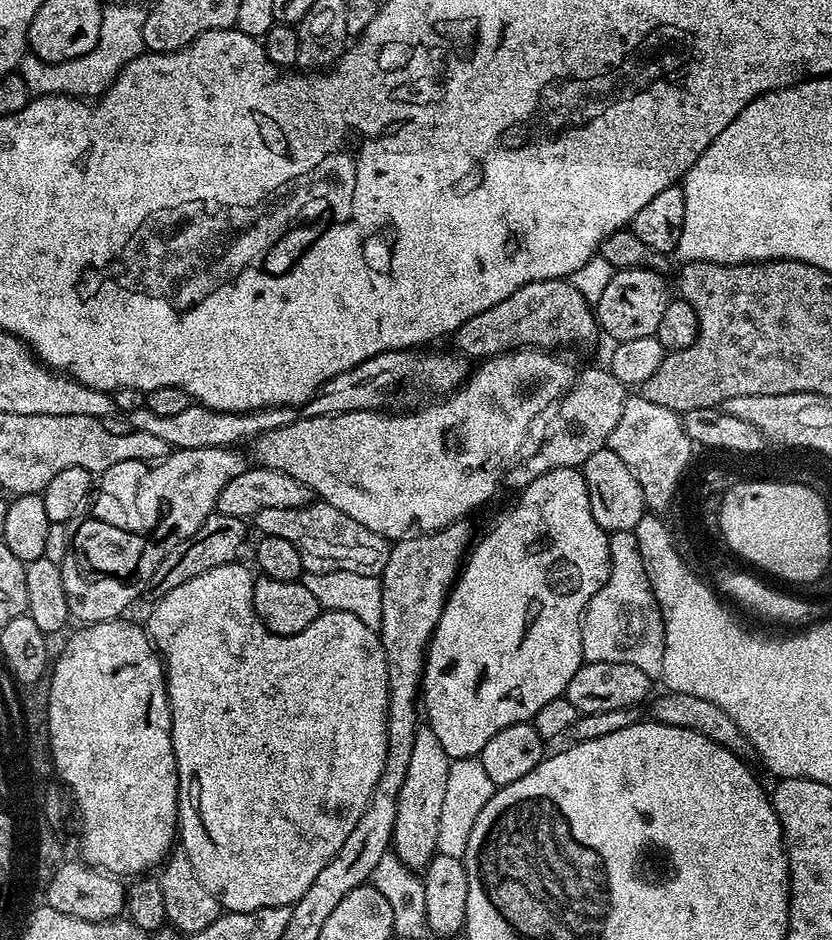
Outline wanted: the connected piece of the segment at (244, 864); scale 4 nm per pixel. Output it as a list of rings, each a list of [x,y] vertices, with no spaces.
[[[240,562],[208,568],[206,574],[198,574],[198,578],[190,578],[190,582],[182,582],[182,586],[174,586],[174,590],[170,590],[166,595],[155,601],[151,605],[152,613],[148,616],[148,624],[146,623],[146,631],[152,643],[155,644],[156,651],[160,653],[164,661],[164,681],[168,683],[168,705],[172,715],[172,745],[178,766],[178,814],[180,815],[178,840],[182,845],[182,851],[190,858],[190,866],[194,866],[194,874],[198,874],[198,882],[202,882],[202,886],[206,886],[206,890],[210,890],[210,894],[214,894],[214,898],[220,903],[221,909],[229,912],[254,911],[260,910],[262,907],[291,906],[295,904],[298,898],[302,898],[302,894],[306,894],[306,890],[310,890],[314,878],[318,878],[318,873],[327,866],[330,858],[334,858],[334,854],[338,854],[342,842],[346,842],[346,838],[350,838],[350,830],[354,830],[354,826],[358,826],[358,818],[362,818],[362,814],[370,802],[370,794],[374,794],[374,786],[378,786],[378,778],[384,772],[386,746],[388,745],[388,667],[386,666],[384,647],[380,641],[379,631],[366,626],[358,618],[354,618],[354,614],[324,610],[321,611],[318,618],[314,618],[314,622],[310,622],[310,626],[306,626],[306,630],[302,630],[293,636],[279,636],[262,623],[254,610],[251,589],[253,583],[254,576],[251,576],[240,565]]]

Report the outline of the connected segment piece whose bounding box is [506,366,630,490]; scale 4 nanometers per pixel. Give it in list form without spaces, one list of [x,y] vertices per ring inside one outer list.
[[[607,367],[588,368],[585,372],[583,369],[571,390],[559,401],[552,429],[541,442],[540,449],[533,456],[525,455],[519,462],[513,463],[506,473],[506,484],[515,490],[523,490],[527,484],[534,482],[534,478],[542,478],[542,474],[555,468],[579,469],[586,458],[590,458],[590,454],[607,445],[610,434],[614,434],[614,426],[618,426],[618,418],[622,418],[624,403],[629,395],[629,389],[618,382],[618,378],[614,378]]]

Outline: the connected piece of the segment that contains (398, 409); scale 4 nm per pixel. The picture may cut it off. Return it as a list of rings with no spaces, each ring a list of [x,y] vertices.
[[[432,350],[383,352],[356,368],[334,374],[312,399],[303,405],[304,416],[337,416],[343,412],[387,412],[399,414],[415,410],[456,391],[470,375],[470,364],[463,355]]]

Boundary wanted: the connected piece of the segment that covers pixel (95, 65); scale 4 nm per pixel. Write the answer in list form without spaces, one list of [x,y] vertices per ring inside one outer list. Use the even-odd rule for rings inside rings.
[[[108,4],[102,14],[102,34],[98,46],[82,58],[48,64],[37,56],[25,54],[20,60],[19,74],[31,90],[33,97],[70,96],[73,98],[99,98],[107,92],[118,73],[134,58],[145,51],[142,26],[146,26],[147,11],[136,4]]]

